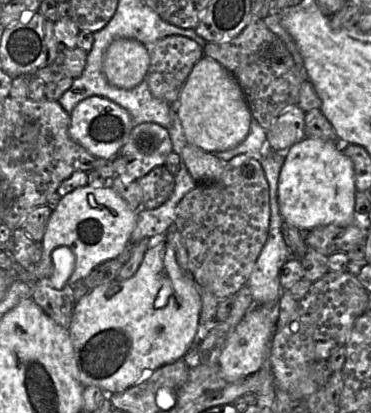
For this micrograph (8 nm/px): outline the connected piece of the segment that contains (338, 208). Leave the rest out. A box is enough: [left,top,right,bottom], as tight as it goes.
[278,137,355,231]

